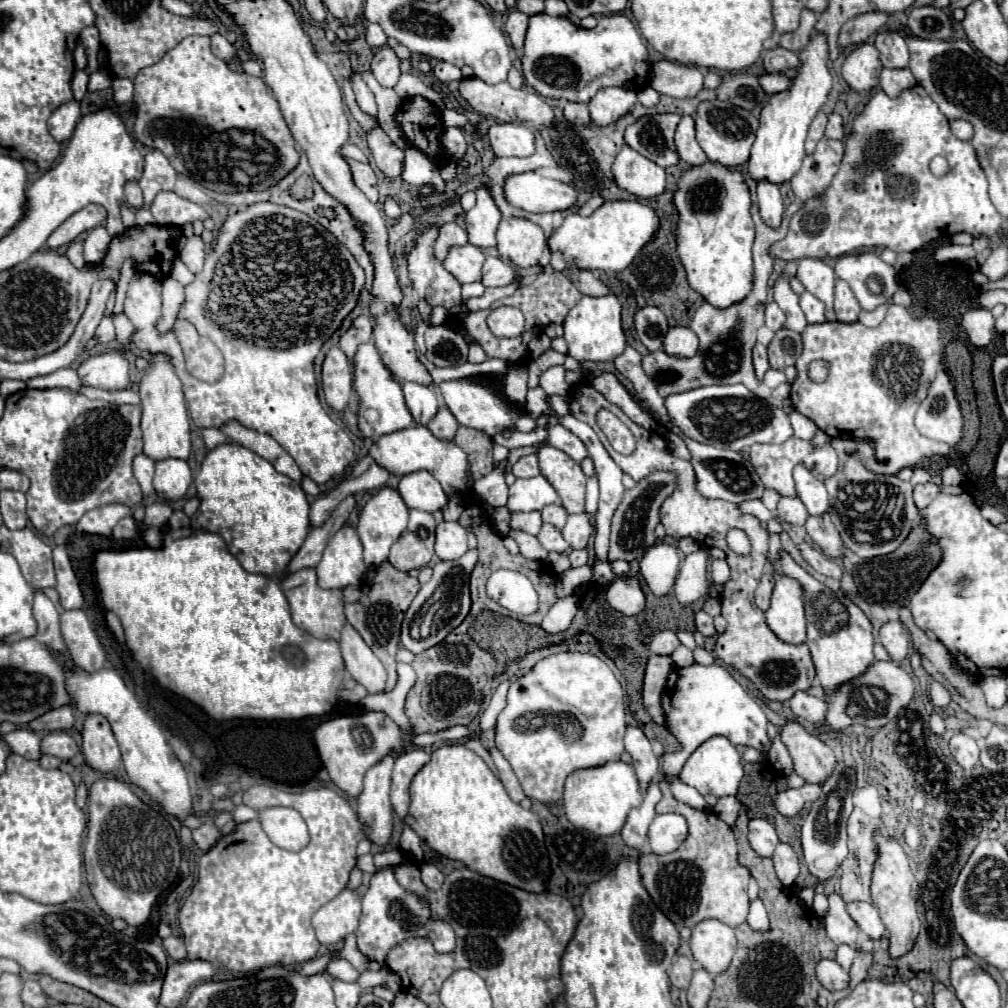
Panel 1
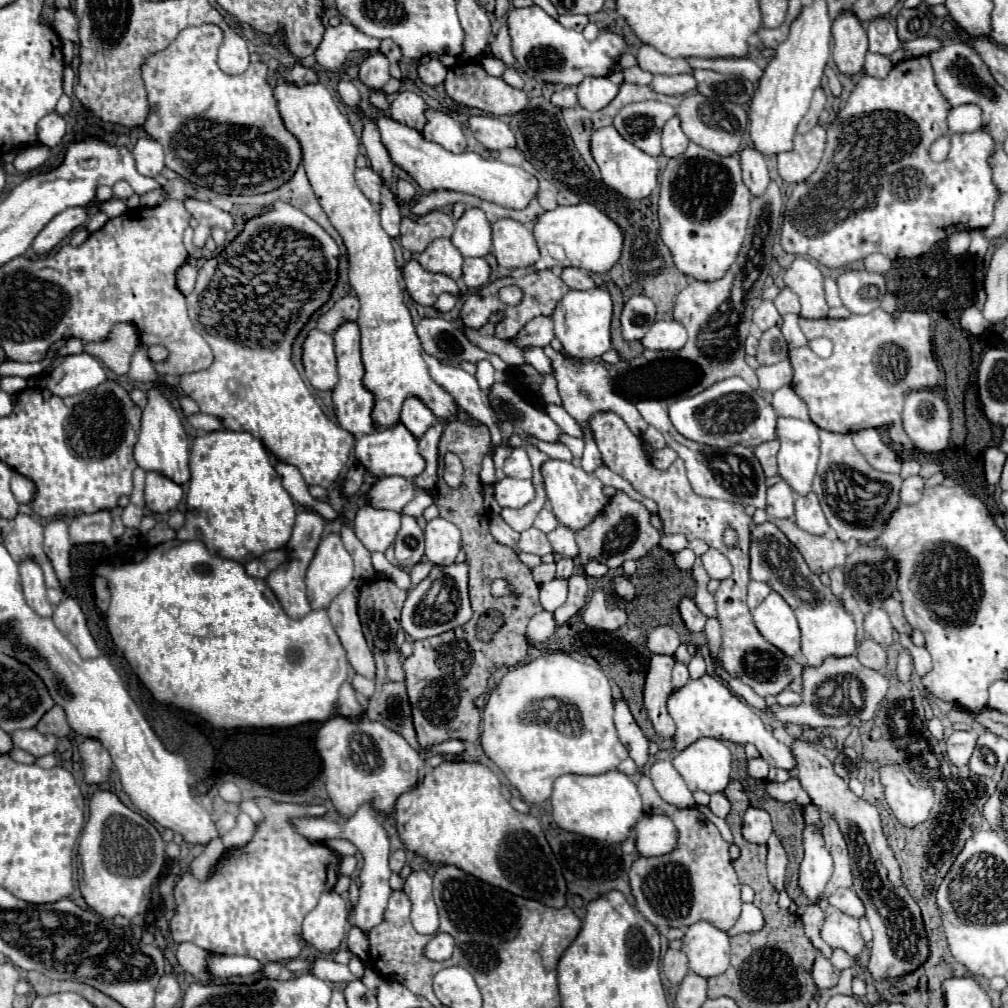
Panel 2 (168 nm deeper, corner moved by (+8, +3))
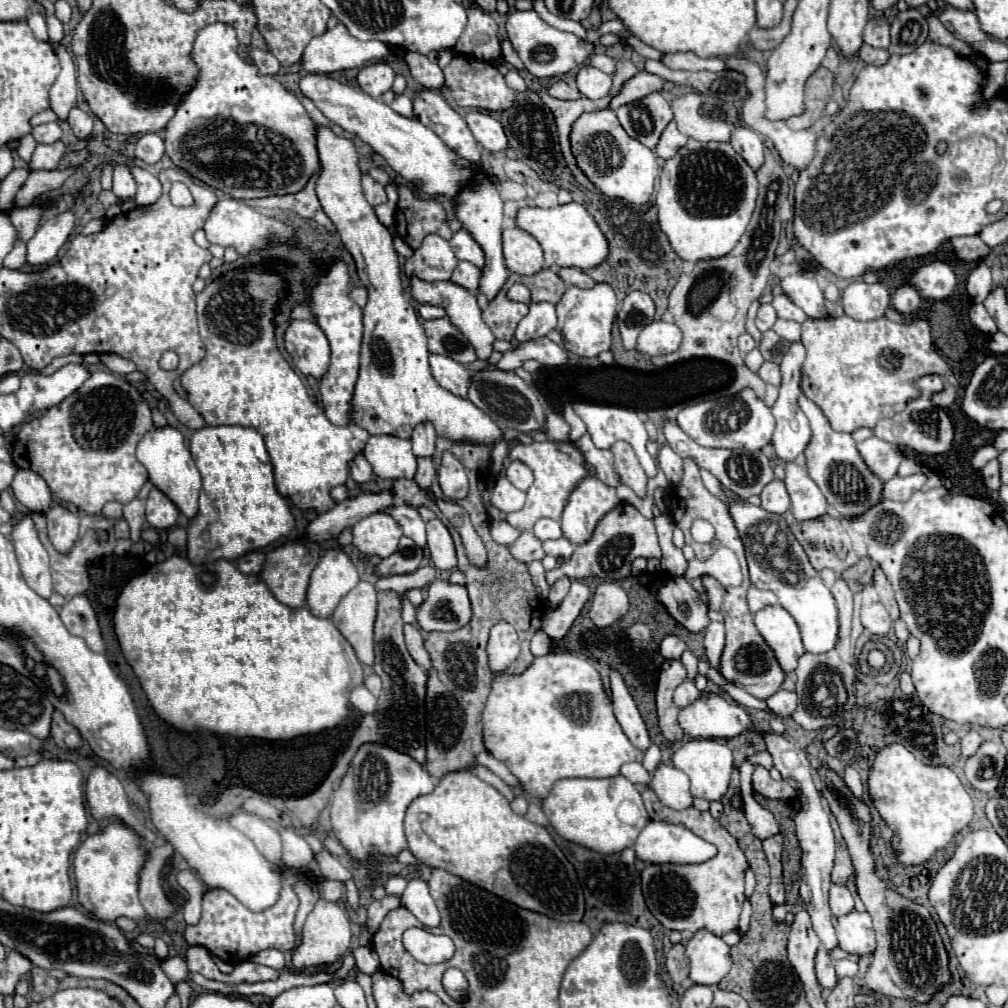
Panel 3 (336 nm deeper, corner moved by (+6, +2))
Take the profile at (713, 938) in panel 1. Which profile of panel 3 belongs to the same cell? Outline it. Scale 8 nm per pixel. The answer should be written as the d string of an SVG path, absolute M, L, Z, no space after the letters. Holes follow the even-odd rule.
M700 929L686 945L686 955L690 959L690 979L702 985L716 985L732 967L730 947L722 937Z

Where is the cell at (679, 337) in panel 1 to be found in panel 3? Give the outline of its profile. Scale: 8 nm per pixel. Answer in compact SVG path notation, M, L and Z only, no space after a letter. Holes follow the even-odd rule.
M652 321L644 327L638 335L636 349L648 357L652 355L666 355L674 353L682 343L682 331L674 323L666 321Z

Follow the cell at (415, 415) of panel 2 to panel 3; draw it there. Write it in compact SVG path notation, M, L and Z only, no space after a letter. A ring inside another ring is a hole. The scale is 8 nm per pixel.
M424 421L418 423L412 431L412 451L416 457L432 457L434 455L434 443L436 443L436 431L434 425Z

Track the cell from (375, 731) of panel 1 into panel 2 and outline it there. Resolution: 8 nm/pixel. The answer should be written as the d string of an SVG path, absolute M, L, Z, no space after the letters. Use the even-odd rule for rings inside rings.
M334 716L322 724L316 734L316 748L324 760L326 774L326 792L342 818L350 818L362 804L370 804L380 816L394 814L394 804L400 794L414 790L424 776L424 758L396 732L386 728L380 722L372 722L366 716L358 722L350 722L342 716Z

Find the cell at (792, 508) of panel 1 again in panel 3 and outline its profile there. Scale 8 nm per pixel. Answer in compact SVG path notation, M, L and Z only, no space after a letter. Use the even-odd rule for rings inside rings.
M776 479L776 481L770 481L770 483L764 487L760 499L762 499L762 507L764 507L768 513L778 513L778 515L782 515L782 513L786 513L786 511L790 509L790 495L788 495L788 491L786 491L784 481L778 481L778 479Z

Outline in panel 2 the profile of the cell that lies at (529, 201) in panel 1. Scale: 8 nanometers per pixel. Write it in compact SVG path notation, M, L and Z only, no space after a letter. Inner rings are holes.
M382 114L376 116L374 122L378 126L382 144L386 146L394 166L398 166L408 176L412 176L422 190L464 192L464 194L472 194L472 196L478 196L488 202L496 202L506 208L514 208L514 210L526 208L528 202L538 192L538 180L520 166L510 166L496 158L482 158L476 152L452 154L450 150L444 150L440 144L428 142L420 130L400 124L394 118L388 118Z

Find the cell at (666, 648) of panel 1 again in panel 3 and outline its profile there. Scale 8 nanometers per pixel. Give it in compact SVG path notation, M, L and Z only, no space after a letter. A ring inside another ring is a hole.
M666 635L660 643L660 653L664 659L680 659L684 649L686 649L686 643L676 635Z

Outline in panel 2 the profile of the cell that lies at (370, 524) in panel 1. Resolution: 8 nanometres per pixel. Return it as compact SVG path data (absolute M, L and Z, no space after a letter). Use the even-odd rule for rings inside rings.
M362 506L354 518L354 534L370 552L386 552L400 530L400 514Z

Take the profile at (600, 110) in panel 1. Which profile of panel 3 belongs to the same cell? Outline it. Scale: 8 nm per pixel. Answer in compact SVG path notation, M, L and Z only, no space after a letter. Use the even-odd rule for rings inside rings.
M584 65L580 71L578 71L578 77L576 77L576 83L578 83L578 91L596 101L596 99L602 99L610 93L612 89L612 77L598 71L596 67L592 65Z

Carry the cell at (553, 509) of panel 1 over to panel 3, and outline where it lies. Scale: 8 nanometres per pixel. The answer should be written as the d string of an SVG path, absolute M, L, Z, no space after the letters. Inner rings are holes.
M540 519L534 525L534 535L538 535L538 539L542 539L542 541L546 541L546 539L558 539L558 537L562 537L560 523L554 521L554 519Z

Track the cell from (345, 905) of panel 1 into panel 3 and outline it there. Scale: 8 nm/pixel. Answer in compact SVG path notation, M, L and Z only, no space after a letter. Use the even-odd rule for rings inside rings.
M318 899L314 909L310 911L310 915L306 917L306 923L302 929L302 943L292 953L292 963L298 971L308 969L308 967L316 967L316 965L334 963L334 961L342 959L342 955L348 951L350 937L352 937L352 933L350 933L350 921L348 921L346 911L338 903Z

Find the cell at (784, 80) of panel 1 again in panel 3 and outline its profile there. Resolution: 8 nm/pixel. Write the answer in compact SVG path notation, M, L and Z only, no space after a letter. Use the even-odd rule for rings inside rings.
M674 53L674 55L666 55L666 59L662 61L670 69L686 69L686 71L716 71L718 73L728 69L724 59L718 59L718 57L702 59L694 53Z

